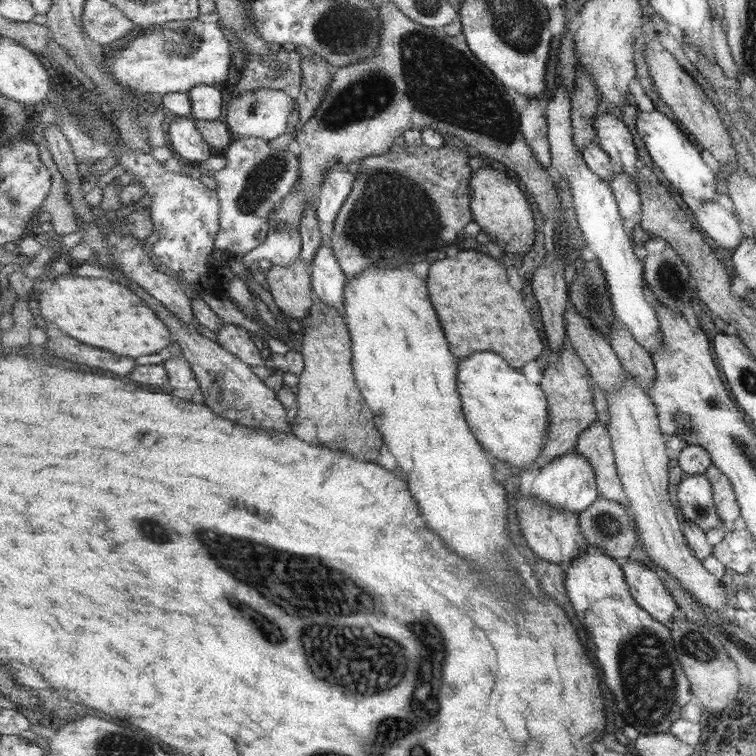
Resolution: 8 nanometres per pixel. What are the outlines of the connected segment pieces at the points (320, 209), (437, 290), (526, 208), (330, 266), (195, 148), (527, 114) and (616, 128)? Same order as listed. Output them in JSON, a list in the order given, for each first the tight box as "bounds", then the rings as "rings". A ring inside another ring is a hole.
[{"bounds":[316,166,356,224],"rings":[[[335,166],[331,172],[327,172],[316,200],[316,210],[321,222],[334,224],[356,181],[356,174],[349,172],[347,166]]]},{"bounds":[429,250,545,368],"rings":[[[463,250],[457,258],[445,258],[431,266],[429,286],[431,300],[435,302],[435,310],[439,310],[455,354],[467,358],[479,350],[495,350],[511,366],[519,368],[541,356],[545,348],[543,336],[533,326],[523,294],[511,286],[507,270],[495,258],[477,250]]]},{"bounds":[470,167,535,255],"rings":[[[480,167],[470,181],[471,210],[474,221],[486,230],[494,242],[505,250],[504,253],[514,255],[526,254],[535,244],[535,214],[531,206],[532,198],[521,190],[521,186],[505,176],[505,172]]]},{"bounds":[311,246,348,314],"rings":[[[321,246],[315,258],[311,260],[313,290],[323,302],[336,306],[344,314],[345,289],[348,276],[340,265],[332,246]]]},{"bounds":[169,116,215,165],"rings":[[[176,116],[169,124],[169,135],[177,154],[192,165],[207,163],[215,154],[213,147],[199,133],[195,118]]]},{"bounds":[520,100,552,170],"rings":[[[528,100],[527,106],[521,114],[520,126],[533,154],[549,170],[552,163],[549,122],[537,100]]]},{"bounds":[593,114,639,181],"rings":[[[597,114],[593,125],[597,128],[597,144],[617,164],[618,173],[629,174],[637,181],[635,164],[639,160],[639,150],[633,142],[629,126],[615,114]]]}]

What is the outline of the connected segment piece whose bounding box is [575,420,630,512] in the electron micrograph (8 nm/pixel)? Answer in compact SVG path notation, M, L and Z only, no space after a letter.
M600 420L593 422L580 435L578 443L576 444L575 452L585 455L594 466L595 472L598 476L598 489L601 495L605 498L615 499L617 502L622 502L628 506L630 512L630 500L624 491L624 486L619 476L616 467L616 456L612 447L612 438L610 437L607 426Z

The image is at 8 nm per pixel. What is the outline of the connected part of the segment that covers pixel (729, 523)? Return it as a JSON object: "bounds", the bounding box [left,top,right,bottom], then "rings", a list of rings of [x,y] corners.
{"bounds":[704,464,742,532],"rings":[[[714,464],[707,469],[704,475],[710,478],[714,486],[714,499],[722,518],[722,524],[717,529],[729,532],[735,526],[735,520],[742,516],[742,510],[738,503],[734,486],[730,478]]]}

